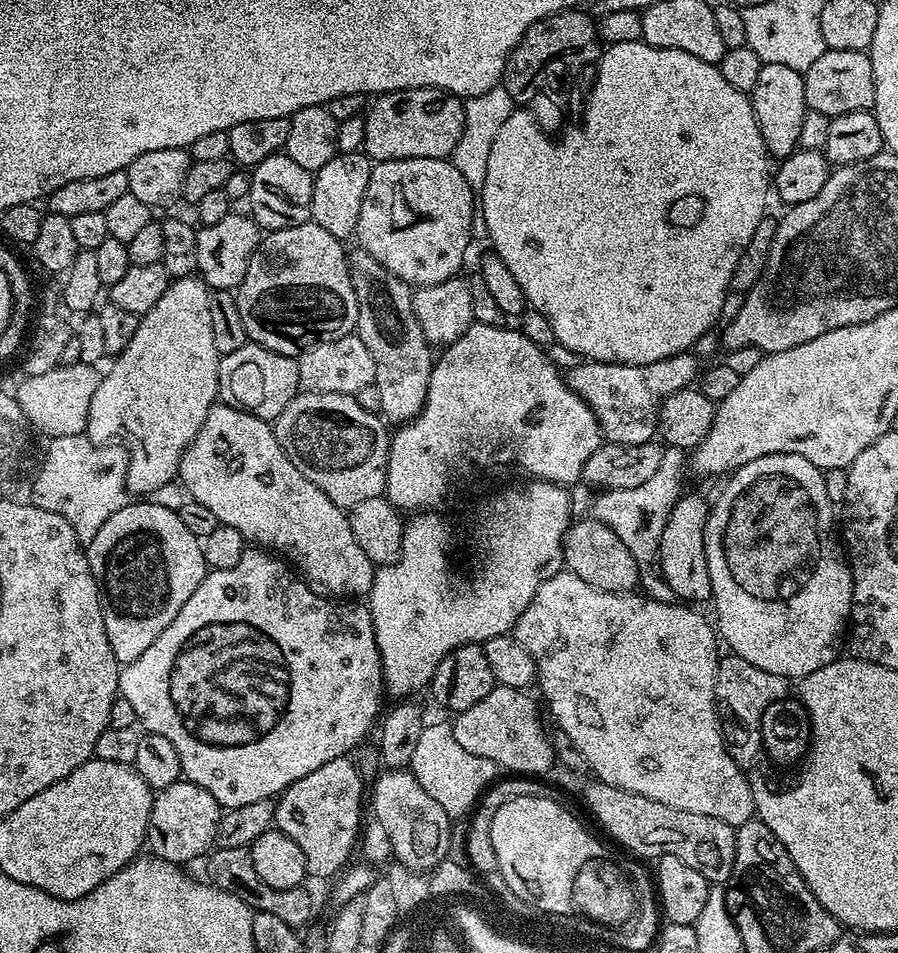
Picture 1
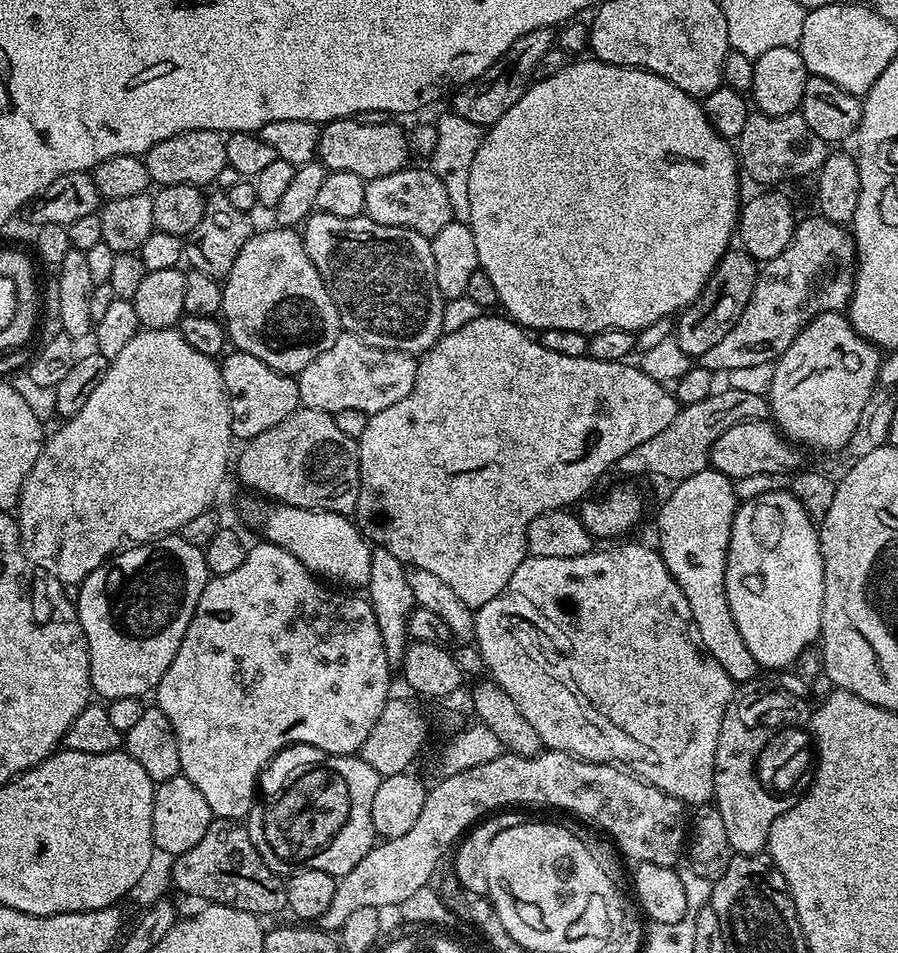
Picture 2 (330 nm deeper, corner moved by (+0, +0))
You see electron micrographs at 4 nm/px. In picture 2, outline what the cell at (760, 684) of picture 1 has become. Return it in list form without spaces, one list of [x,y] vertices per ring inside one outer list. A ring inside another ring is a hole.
[[[763,678],[745,680],[732,693],[732,701],[726,706],[726,714],[722,718],[722,730],[718,730],[718,750],[714,750],[712,795],[718,813],[722,814],[723,825],[726,826],[729,846],[733,853],[742,856],[763,853],[768,846],[770,826],[774,826],[776,819],[790,807],[787,799],[765,788],[756,773],[756,763],[760,757],[760,751],[764,749],[770,737],[775,736],[781,728],[790,728],[809,719],[810,704],[808,708],[808,702],[803,696],[790,694],[779,683],[767,684]]]

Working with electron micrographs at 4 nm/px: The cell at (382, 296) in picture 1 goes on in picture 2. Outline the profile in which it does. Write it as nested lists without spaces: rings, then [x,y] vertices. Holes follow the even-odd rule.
[[[315,211],[302,225],[306,254],[322,274],[322,282],[340,315],[340,326],[345,333],[357,336],[375,348],[395,352],[423,354],[436,345],[445,331],[446,301],[434,278],[434,250],[429,237],[398,226],[382,226],[369,216],[334,218],[334,214]]]

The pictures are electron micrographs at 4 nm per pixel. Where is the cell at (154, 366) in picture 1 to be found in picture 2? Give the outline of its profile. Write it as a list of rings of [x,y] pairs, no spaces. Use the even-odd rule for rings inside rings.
[[[146,328],[115,356],[108,365],[106,378],[98,382],[94,394],[82,410],[78,410],[76,416],[69,416],[56,433],[51,433],[50,438],[45,439],[44,449],[40,451],[38,462],[30,470],[26,482],[20,491],[20,503],[18,505],[18,523],[20,525],[20,546],[22,556],[36,568],[49,572],[56,580],[64,584],[79,586],[89,574],[102,563],[105,563],[113,554],[134,544],[146,544],[157,536],[167,536],[179,533],[190,518],[198,518],[198,514],[209,511],[213,507],[212,499],[220,492],[220,483],[224,475],[230,472],[230,457],[233,455],[232,444],[232,416],[228,413],[228,396],[224,393],[224,383],[220,373],[220,364],[206,354],[198,354],[186,338],[176,328]]]

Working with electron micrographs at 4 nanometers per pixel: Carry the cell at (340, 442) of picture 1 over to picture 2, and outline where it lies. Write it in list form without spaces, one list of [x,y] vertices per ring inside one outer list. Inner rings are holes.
[[[301,406],[290,418],[282,418],[278,426],[270,426],[266,434],[258,434],[241,448],[244,449],[240,457],[238,452],[234,460],[234,472],[253,493],[278,504],[319,508],[322,512],[355,513],[360,493],[360,446],[356,438],[338,430],[333,413]]]

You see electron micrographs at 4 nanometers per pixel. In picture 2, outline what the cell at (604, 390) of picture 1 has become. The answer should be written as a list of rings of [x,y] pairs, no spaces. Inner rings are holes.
[[[813,214],[809,220],[801,219],[796,225],[796,234],[778,254],[778,258],[767,261],[759,269],[754,294],[750,294],[750,302],[746,302],[746,310],[742,310],[742,318],[718,342],[718,346],[706,350],[702,358],[705,365],[710,366],[716,374],[727,374],[734,370],[742,370],[742,366],[762,366],[779,360],[780,355],[787,350],[790,342],[798,338],[798,334],[808,321],[813,320],[823,312],[843,313],[848,301],[852,298],[852,286],[856,279],[856,242],[851,231],[843,224],[835,224],[819,214]]]

